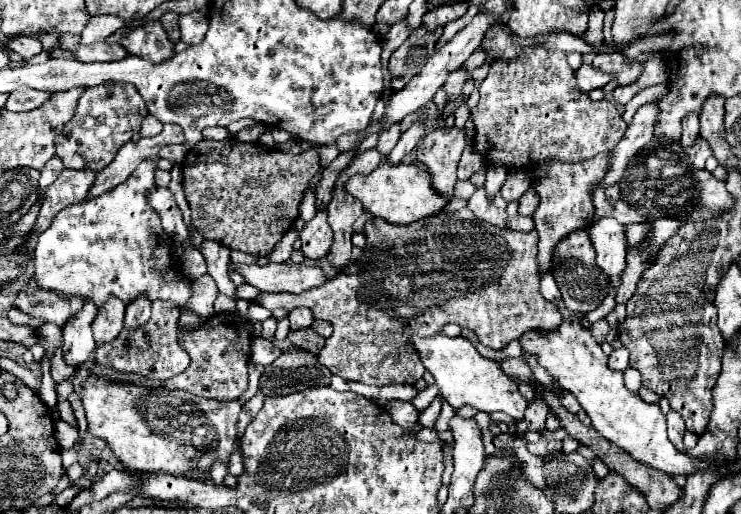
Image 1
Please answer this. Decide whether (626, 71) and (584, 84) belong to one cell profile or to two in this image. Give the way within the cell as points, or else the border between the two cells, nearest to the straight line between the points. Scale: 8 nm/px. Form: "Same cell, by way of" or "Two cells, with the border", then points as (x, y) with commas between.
Two cells, with the border (584, 63), (591, 65), (592, 67), (595, 67), (596, 69), (603, 71), (604, 73), (609, 73), (615, 78), (615, 82)

